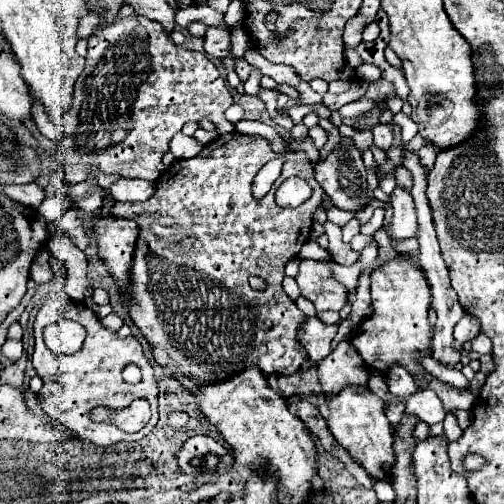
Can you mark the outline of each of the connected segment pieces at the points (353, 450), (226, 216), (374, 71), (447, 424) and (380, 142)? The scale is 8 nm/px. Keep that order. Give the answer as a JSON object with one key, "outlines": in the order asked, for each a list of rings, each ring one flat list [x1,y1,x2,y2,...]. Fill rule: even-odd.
{"outlines":[[[346,387,338,395,324,395,330,417,328,427,334,439,352,455,356,463,360,463,370,477,392,481,392,463,394,457,394,439,392,439,392,425,384,415,384,403,378,395,374,395,366,387]],[[236,131,228,133,228,141,224,139,216,139,212,143,208,143,204,147,204,151,196,157,190,157,190,159,180,159,180,161,174,161,166,171,164,175,160,175,160,179,156,181,156,191,154,195,148,199,148,201,140,201,140,203,114,203,112,207,112,217,120,217,120,219,134,219,138,223,138,241,136,241,136,247,134,247,134,261,132,261,132,279,128,279,128,287,122,289,122,301,126,301,126,307,128,307,128,313,134,321,134,325,142,331,142,335,146,337,146,341,150,343,152,347,152,353,156,357,156,363,164,369,164,375,168,377,186,377,186,379,196,379,196,383,220,383,224,379,232,379,232,375,236,375,236,371,244,371,244,367,250,367,252,363,266,375,294,375,306,361,308,361,308,355,304,355,304,351,298,347,298,341,296,341,296,327,302,323,304,319,304,313,296,307,296,303,282,291,282,279,284,279,284,265,294,259,300,251,300,247,310,239,310,229,312,229,312,219,314,219,314,213,316,209,320,207,322,203,322,197,324,197,324,191,320,191,320,185,316,183,314,175,312,175,312,165,306,157,306,153,302,149,292,149,288,147,284,151,284,167,282,167,282,175,278,177,278,181,272,185,268,197,264,199,254,199,252,197,252,179,256,177,256,173,264,167,266,161,270,161,272,157,278,157,278,153,270,147,268,139,264,137,258,137,258,135,240,135],[288,177,302,177,304,181,310,183,310,187,314,189,312,197,300,207,300,209,282,209,274,203,274,193,276,189,282,185,284,179],[250,275,258,275,262,279,266,279,268,283,268,289,266,291,254,291,248,283,248,277]],[[362,65,356,69,356,73,366,83,374,83,376,79,380,79,380,69,376,65]],[[448,413,446,419,444,419,444,437,446,437,448,441,456,441,456,439,462,437,462,433,464,433,464,431,458,427,456,417,454,417,452,413]],[[374,125,372,127,372,137,374,137,374,145,380,147,382,151,386,151,392,145,392,129,388,125]]]}

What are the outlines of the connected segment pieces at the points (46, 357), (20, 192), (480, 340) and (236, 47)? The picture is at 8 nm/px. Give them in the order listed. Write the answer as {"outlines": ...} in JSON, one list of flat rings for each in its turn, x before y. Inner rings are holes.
{"outlines":[[[50,299,40,307,40,311,36,315,34,339,36,339,36,347,32,353,32,365,34,365,36,373,44,379,44,387,38,391,38,403,48,413,50,419,66,425,80,439,90,441,100,447,108,447,108,445,114,445,120,441,138,441,156,427,156,423,158,423,158,381,156,381,152,365,144,357,142,345,136,341,134,335,130,335,126,339,118,337,114,331,106,329,100,323,100,319,96,317,96,313,90,307,86,307,84,303,78,303,72,299],[60,319,78,321,88,331,84,347,74,355,56,355,44,343,44,329],[132,363,142,369,142,379,138,385,128,385,122,379,122,369],[142,397,150,401,152,419,140,433,124,433,110,421,94,423,90,419,92,409,96,409,100,405,108,407,108,409,124,409,134,399,142,399]],[[28,183,28,185,6,185,4,193,24,205,42,205,42,201,46,199,46,191,36,185,36,183]],[[480,333,480,335,472,341,472,347,474,347,474,351,478,351,478,353,490,353,490,351,492,351,492,342,487,335]],[[244,27,232,29,232,41,230,41,230,55,232,57,244,57,244,53,250,49,250,37,244,31]]]}

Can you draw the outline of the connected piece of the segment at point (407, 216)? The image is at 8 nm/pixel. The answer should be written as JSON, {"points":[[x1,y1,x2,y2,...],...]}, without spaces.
{"points":[[396,187,394,193,390,195,390,205,394,209,388,225,390,239,404,241,416,237,416,207,412,195,402,187]]}

